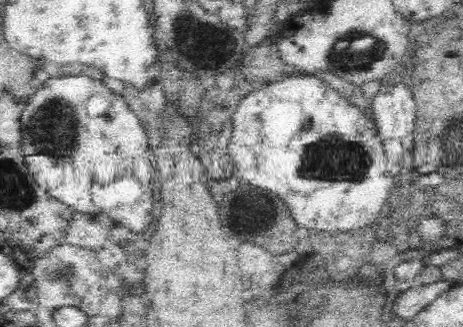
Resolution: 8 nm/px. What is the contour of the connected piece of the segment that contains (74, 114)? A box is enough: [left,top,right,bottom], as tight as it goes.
[22,76,151,213]

